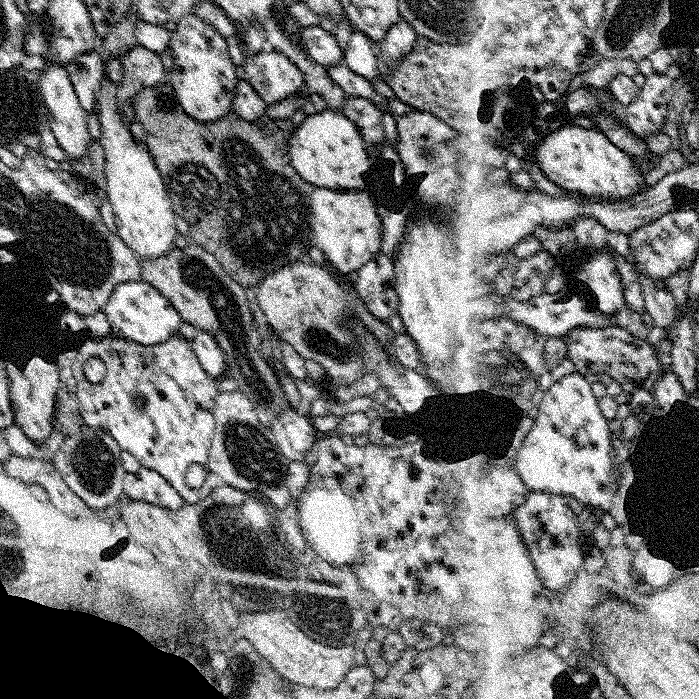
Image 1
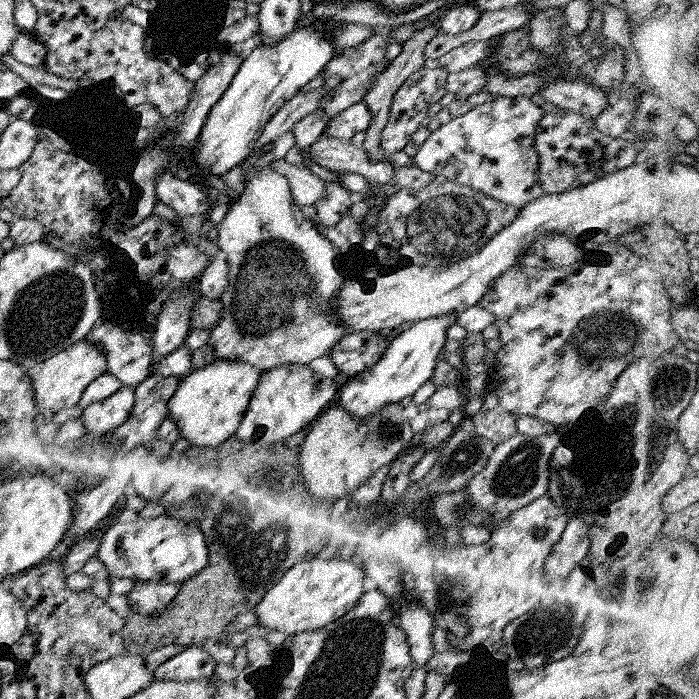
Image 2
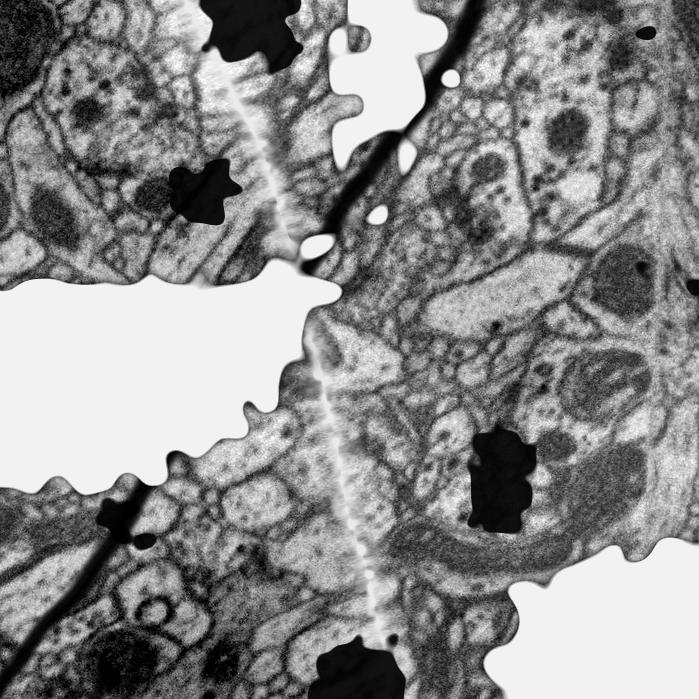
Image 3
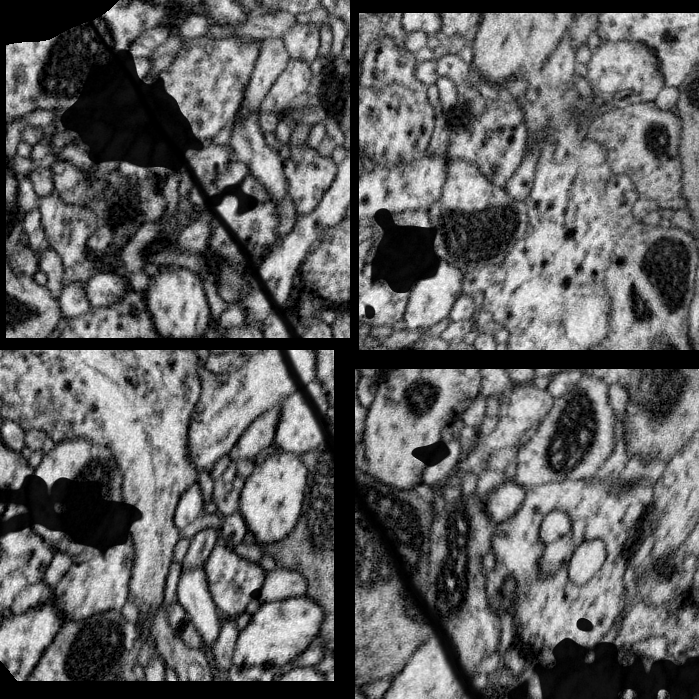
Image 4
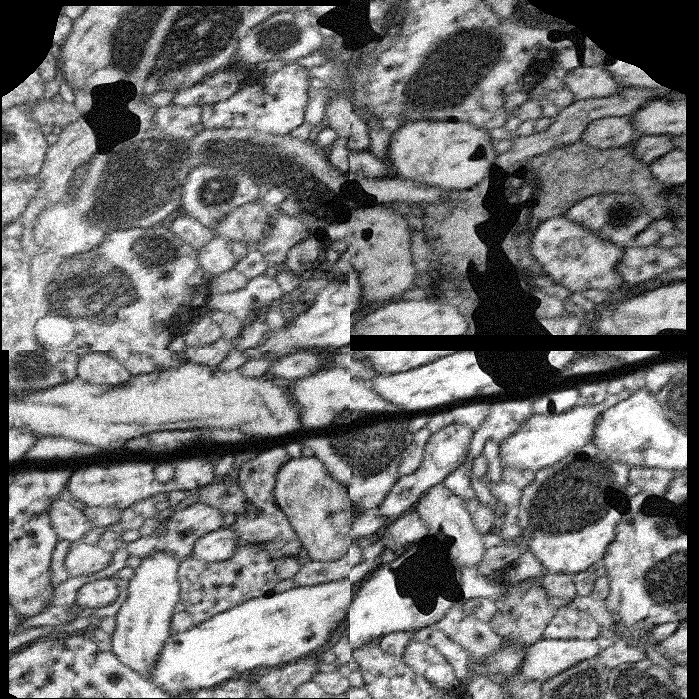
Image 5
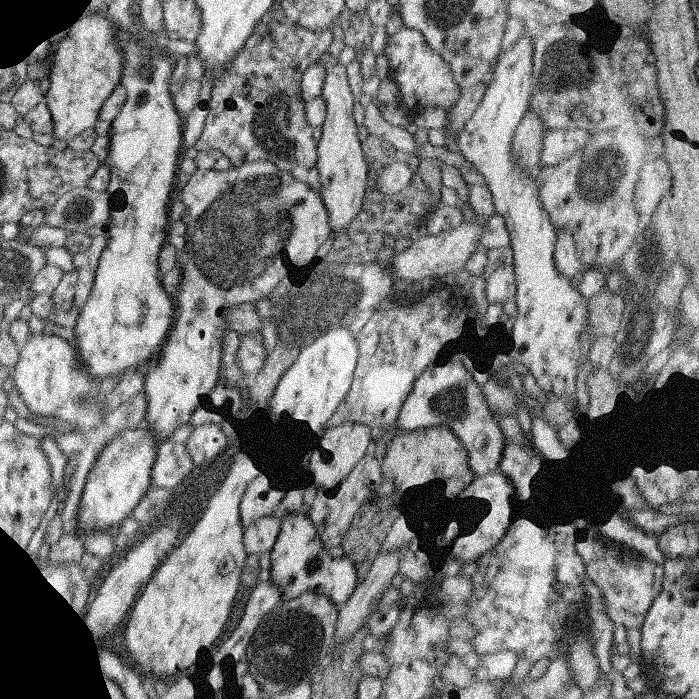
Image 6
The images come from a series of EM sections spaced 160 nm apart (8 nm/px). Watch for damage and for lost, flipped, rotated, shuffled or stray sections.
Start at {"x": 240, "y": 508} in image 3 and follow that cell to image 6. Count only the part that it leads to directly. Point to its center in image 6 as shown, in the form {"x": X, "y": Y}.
{"x": 340, "y": 450}

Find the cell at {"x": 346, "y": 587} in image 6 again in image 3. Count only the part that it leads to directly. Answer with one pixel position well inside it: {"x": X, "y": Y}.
{"x": 190, "y": 621}

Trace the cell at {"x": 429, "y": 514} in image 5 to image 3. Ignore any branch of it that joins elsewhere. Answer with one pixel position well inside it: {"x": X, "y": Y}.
{"x": 53, "y": 209}

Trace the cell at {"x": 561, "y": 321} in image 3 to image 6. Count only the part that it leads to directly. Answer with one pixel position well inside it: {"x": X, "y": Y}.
{"x": 558, "y": 146}

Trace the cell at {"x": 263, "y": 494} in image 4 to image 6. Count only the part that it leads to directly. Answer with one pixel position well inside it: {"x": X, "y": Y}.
{"x": 315, "y": 386}

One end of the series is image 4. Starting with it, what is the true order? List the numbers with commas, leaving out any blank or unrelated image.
4, 1, 2, 5, 3, 6

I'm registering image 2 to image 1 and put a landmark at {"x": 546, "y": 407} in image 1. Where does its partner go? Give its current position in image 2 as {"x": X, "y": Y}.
{"x": 462, "y": 178}

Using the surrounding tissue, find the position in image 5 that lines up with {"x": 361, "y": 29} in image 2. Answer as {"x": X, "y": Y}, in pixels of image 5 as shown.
{"x": 195, "y": 630}

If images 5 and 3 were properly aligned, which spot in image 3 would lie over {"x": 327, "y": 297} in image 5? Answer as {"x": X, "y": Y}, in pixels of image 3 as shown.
{"x": 380, "y": 472}

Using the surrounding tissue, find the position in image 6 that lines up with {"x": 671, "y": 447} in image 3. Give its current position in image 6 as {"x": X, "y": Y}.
{"x": 689, "y": 193}

